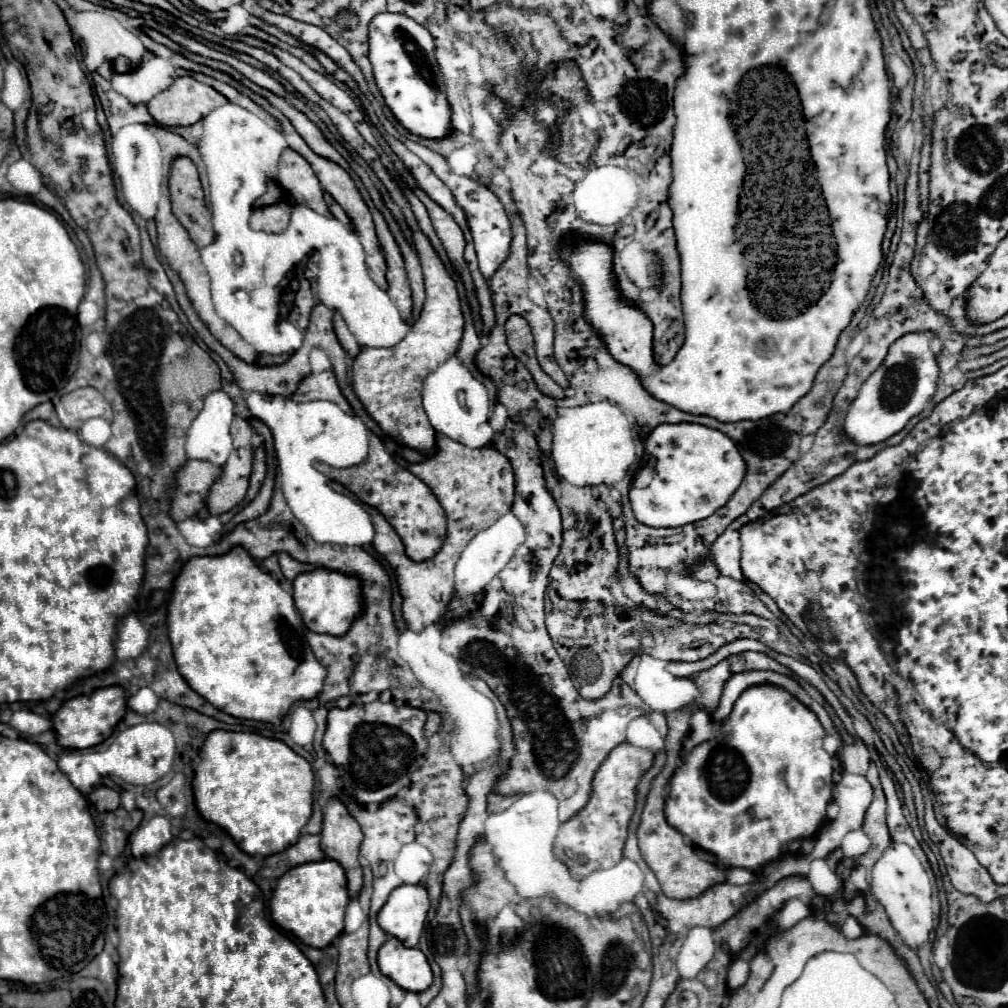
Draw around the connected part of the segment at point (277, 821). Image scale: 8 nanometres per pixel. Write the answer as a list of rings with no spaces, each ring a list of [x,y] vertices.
[[[215,730],[201,748],[193,792],[199,814],[225,828],[245,854],[269,856],[299,840],[311,816],[313,768],[285,742],[253,732]]]

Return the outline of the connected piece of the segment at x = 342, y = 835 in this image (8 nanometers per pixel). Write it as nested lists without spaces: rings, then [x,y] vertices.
[[[337,796],[329,798],[323,818],[321,848],[327,858],[337,860],[343,866],[351,896],[357,896],[363,886],[363,872],[357,860],[361,840],[363,832],[359,828],[359,822],[349,814],[347,806]]]

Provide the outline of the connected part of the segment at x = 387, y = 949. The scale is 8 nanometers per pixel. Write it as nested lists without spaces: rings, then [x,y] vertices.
[[[389,936],[379,950],[379,968],[403,990],[423,992],[433,982],[427,956],[419,948],[407,948],[399,938]]]

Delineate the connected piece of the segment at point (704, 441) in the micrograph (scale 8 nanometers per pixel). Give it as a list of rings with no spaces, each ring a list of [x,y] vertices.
[[[659,424],[649,438],[645,440],[645,454],[641,458],[641,468],[651,466],[653,468],[653,480],[647,488],[633,488],[629,492],[631,508],[635,518],[645,526],[685,526],[703,518],[709,518],[713,512],[717,512],[729,496],[739,488],[743,476],[745,476],[745,462],[731,438],[727,438],[723,432],[701,426],[701,424]]]

